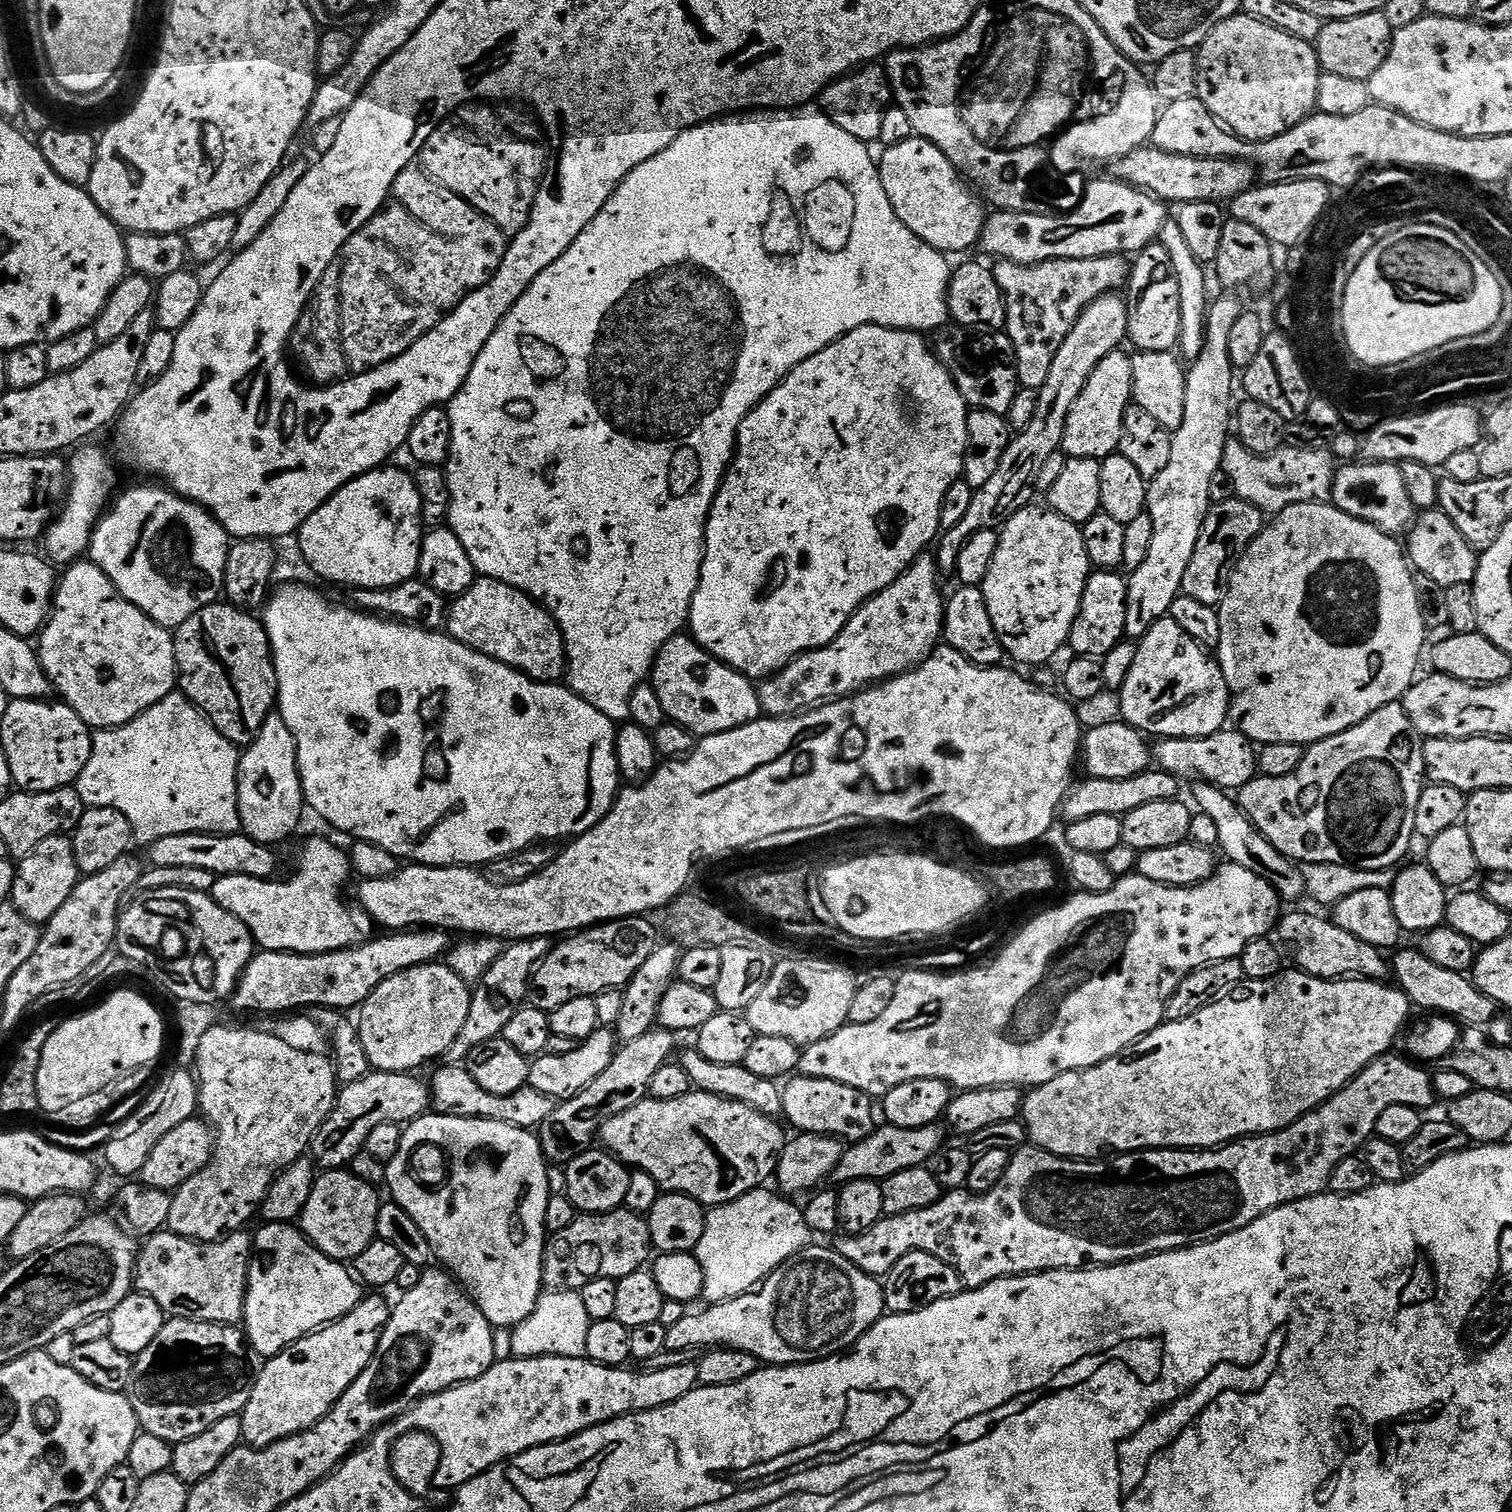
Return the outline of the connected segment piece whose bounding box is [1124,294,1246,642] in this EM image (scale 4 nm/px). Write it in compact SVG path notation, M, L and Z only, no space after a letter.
M1224 295L1228 296L1220 296L1217 300L1215 297L1209 303L1204 323L1204 345L1186 368L1186 415L1182 417L1182 426L1172 433L1170 462L1166 462L1166 470L1155 476L1148 486L1146 510L1150 514L1150 522L1154 522L1154 538L1150 542L1146 562L1127 577L1124 634L1132 642L1139 642L1154 622L1168 615L1174 598L1181 595L1182 577L1186 575L1186 566L1190 566L1194 546L1198 546L1198 534L1212 504L1210 482L1214 482L1214 474L1222 471L1223 452L1234 428L1230 333L1234 331L1234 322L1242 318L1246 304L1236 297L1239 295Z

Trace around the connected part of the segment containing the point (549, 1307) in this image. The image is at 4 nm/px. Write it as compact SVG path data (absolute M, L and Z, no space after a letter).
M541 1291L530 1316L517 1328L511 1329L511 1355L522 1360L535 1356L586 1357L586 1337L590 1334L592 1322L590 1314L586 1314L586 1306L582 1302L579 1291Z

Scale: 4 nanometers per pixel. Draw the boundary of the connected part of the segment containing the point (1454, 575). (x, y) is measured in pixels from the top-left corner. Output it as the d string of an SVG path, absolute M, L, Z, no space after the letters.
M1439 507L1421 511L1415 517L1406 539L1406 555L1411 567L1416 572L1426 574L1426 578L1438 582L1438 586L1462 586L1475 580L1478 553L1470 546L1470 542L1466 542L1466 538L1462 538L1458 526L1454 526L1454 522L1450 522L1450 518L1446 518Z

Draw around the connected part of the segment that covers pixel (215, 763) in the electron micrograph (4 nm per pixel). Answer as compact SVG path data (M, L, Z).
M179 691L162 702L150 706L138 718L120 728L105 728L92 737L90 762L82 770L74 785L82 802L89 808L113 808L126 814L137 845L147 846L170 834L198 834L209 832L228 836L241 831L238 810L238 774L241 749L209 722Z

